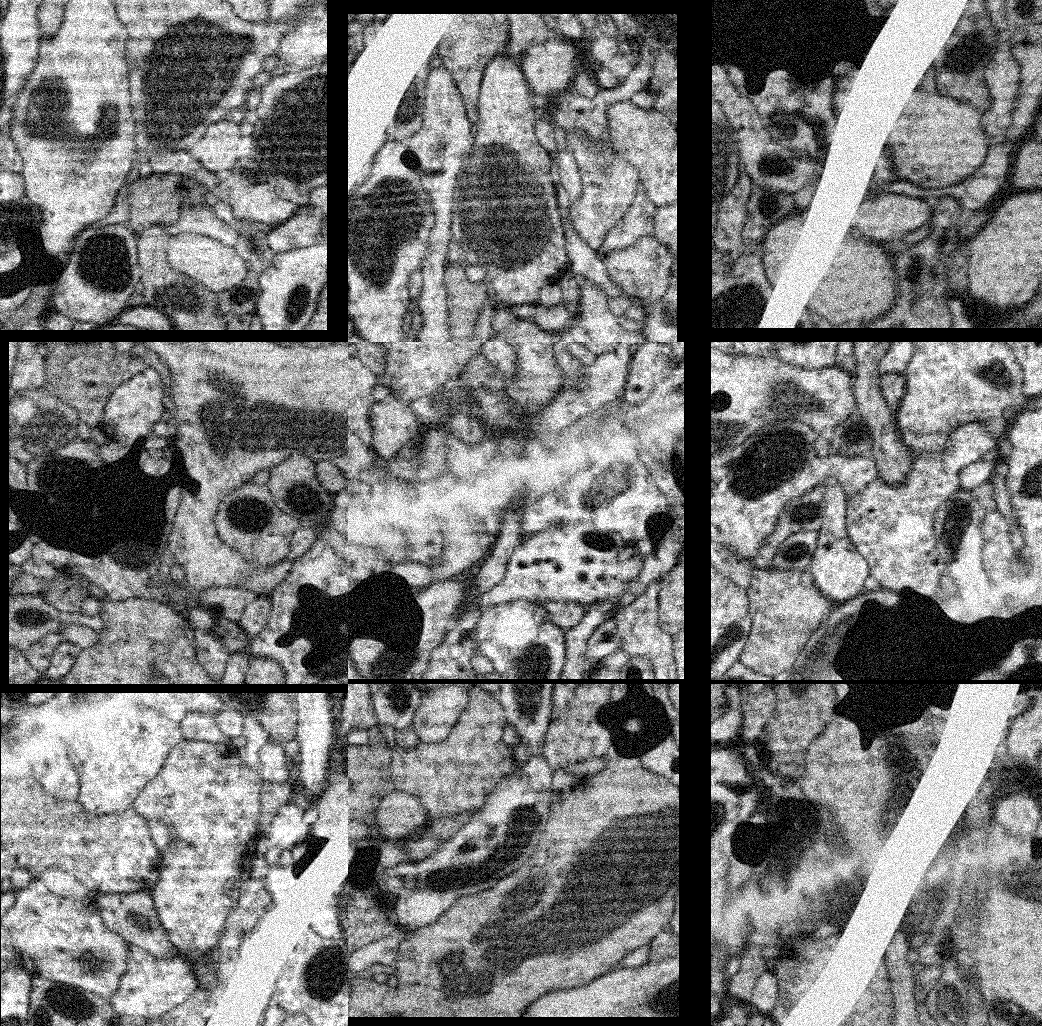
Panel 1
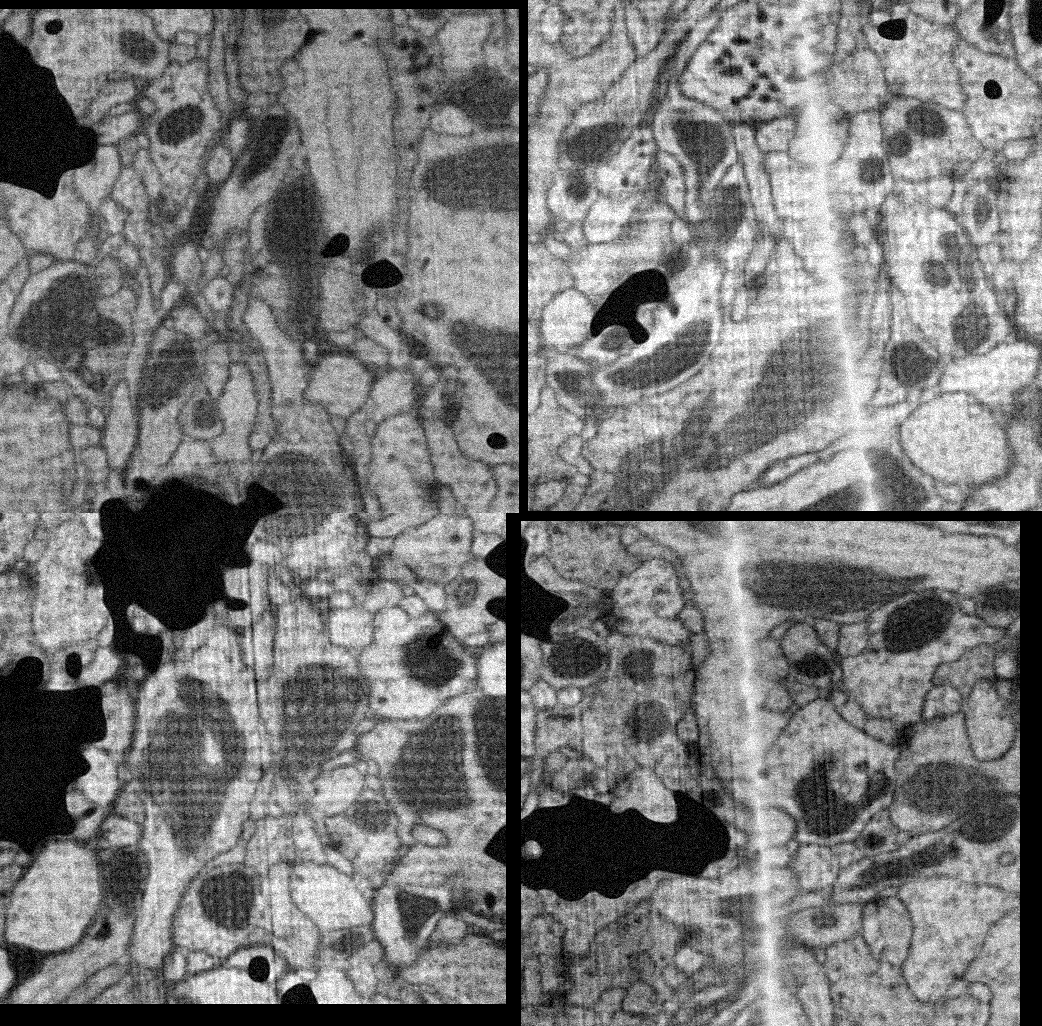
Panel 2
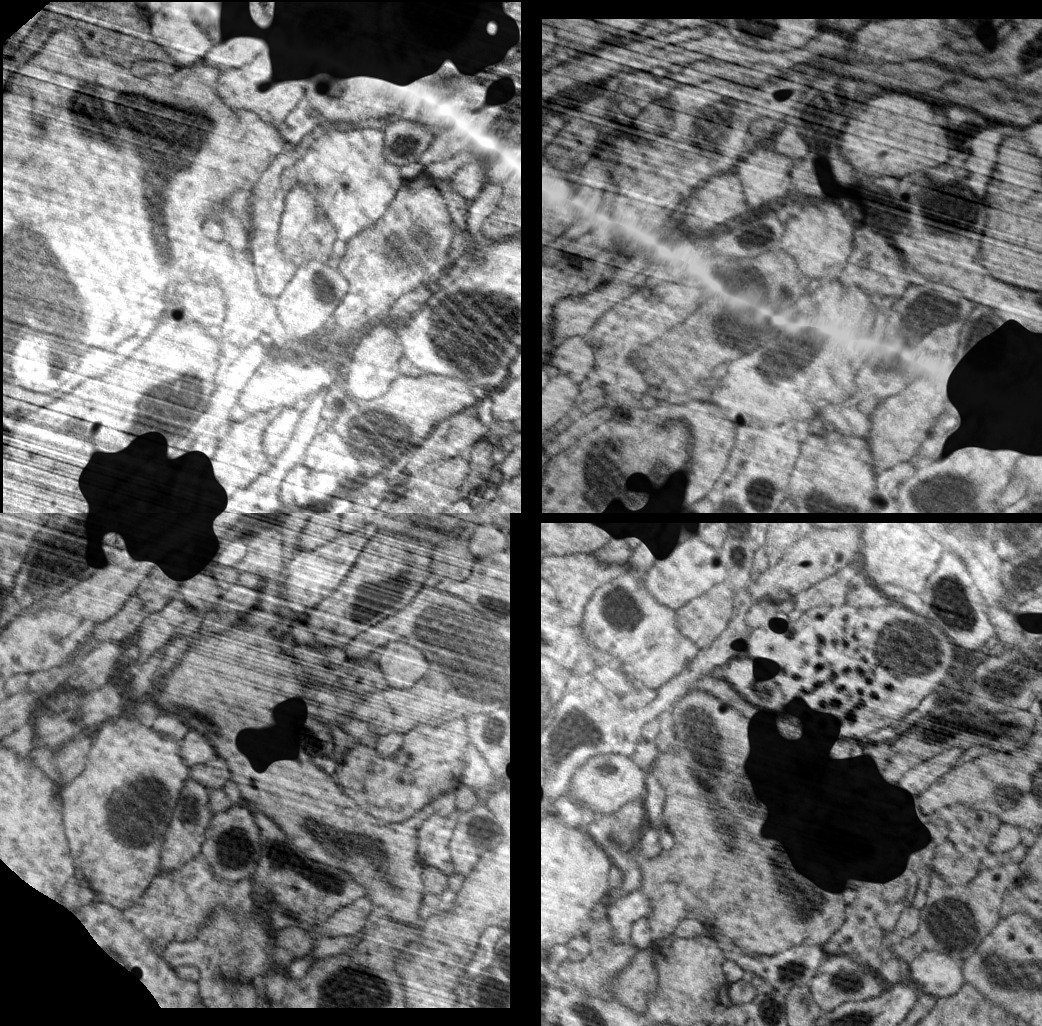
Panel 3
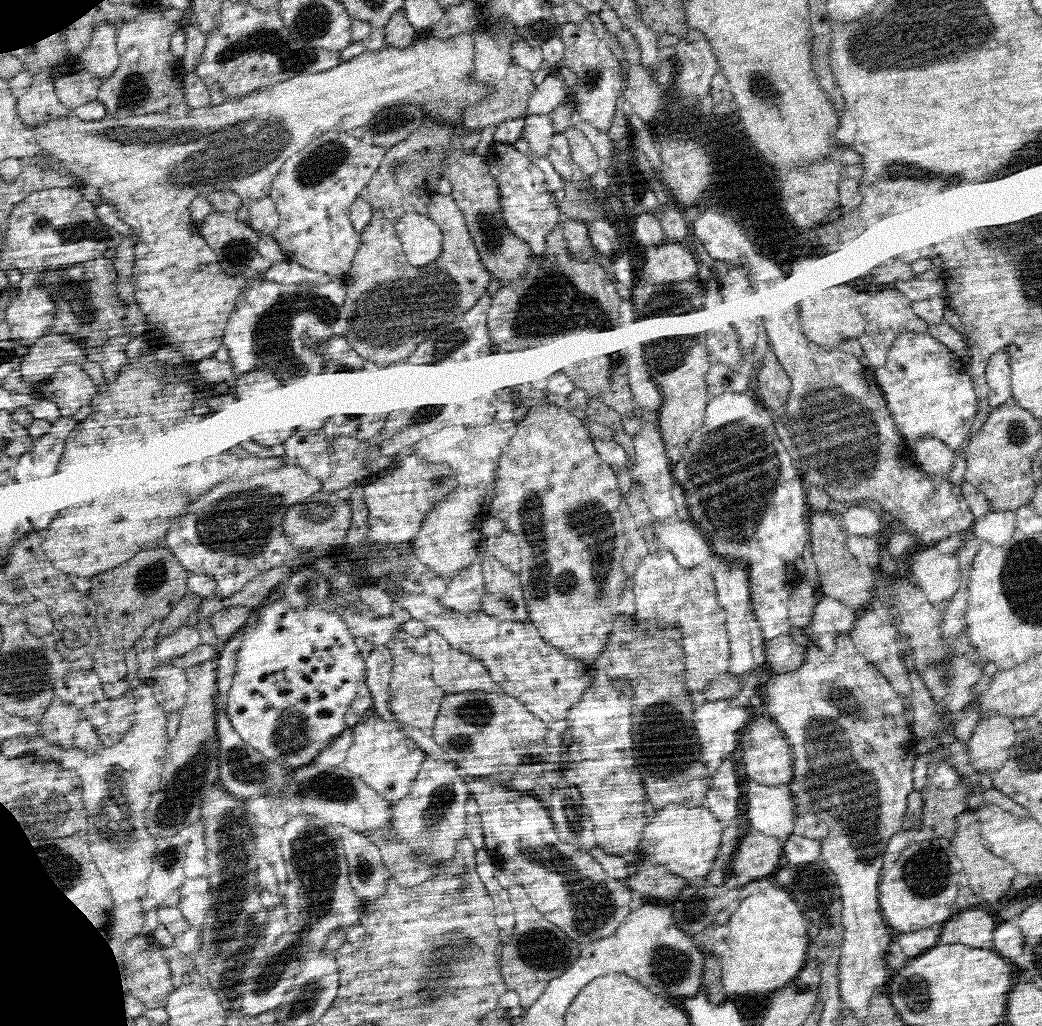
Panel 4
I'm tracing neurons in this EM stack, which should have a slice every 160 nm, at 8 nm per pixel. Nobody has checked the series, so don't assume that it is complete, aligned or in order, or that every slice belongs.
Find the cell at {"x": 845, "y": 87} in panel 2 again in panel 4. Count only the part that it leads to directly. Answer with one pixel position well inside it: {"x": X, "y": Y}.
{"x": 414, "y": 697}

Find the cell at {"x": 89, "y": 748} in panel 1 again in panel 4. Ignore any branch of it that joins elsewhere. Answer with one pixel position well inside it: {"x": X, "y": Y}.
{"x": 450, "y": 539}

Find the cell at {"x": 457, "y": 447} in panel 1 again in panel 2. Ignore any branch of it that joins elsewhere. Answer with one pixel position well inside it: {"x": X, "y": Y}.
{"x": 641, "y": 999}

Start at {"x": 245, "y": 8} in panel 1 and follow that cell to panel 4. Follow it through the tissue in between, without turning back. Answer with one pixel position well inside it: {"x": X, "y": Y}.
{"x": 940, "y": 577}

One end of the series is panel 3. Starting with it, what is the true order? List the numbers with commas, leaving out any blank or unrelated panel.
3, 4, 2, 1

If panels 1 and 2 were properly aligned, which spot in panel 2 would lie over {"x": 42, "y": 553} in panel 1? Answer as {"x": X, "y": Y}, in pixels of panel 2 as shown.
{"x": 552, "y": 732}

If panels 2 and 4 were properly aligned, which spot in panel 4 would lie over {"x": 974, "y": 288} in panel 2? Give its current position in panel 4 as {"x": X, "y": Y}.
{"x": 584, "y": 859}

